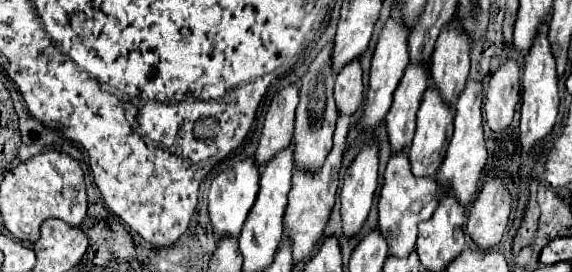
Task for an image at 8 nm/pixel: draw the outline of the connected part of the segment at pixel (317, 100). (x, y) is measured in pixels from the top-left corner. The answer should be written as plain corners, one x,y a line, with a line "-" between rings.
327,45
321,49
317,59
309,65
309,71
303,75
301,91
299,91
299,105
297,105
297,119
295,119
295,135
293,135
293,159
295,167
305,173
317,173
323,167
331,147
333,147
333,131
337,121
337,109
333,101
333,81
335,73
331,71
331,47

